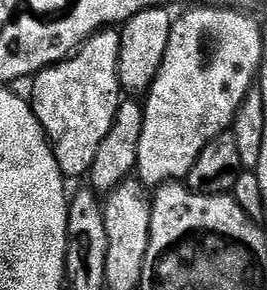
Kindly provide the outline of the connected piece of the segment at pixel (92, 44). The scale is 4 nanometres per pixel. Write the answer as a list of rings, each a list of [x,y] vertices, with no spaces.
[[[111,27],[102,29],[89,37],[82,44],[77,53],[42,69],[33,78],[34,90],[28,93],[31,109],[34,110],[36,119],[44,123],[47,138],[54,150],[54,158],[62,176],[67,179],[73,177],[85,178],[92,167],[92,159],[96,159],[96,151],[100,151],[100,143],[104,143],[104,135],[112,127],[112,119],[116,115],[120,104],[120,86],[118,84],[118,56],[120,55],[121,32]]]

